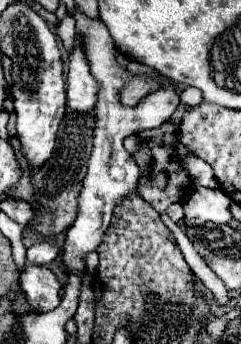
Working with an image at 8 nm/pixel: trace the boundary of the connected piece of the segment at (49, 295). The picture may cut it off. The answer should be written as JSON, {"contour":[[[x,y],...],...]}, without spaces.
{"contour":[[[26,266],[20,272],[20,290],[26,294],[26,300],[34,312],[50,312],[60,302],[60,282],[48,266]]]}

